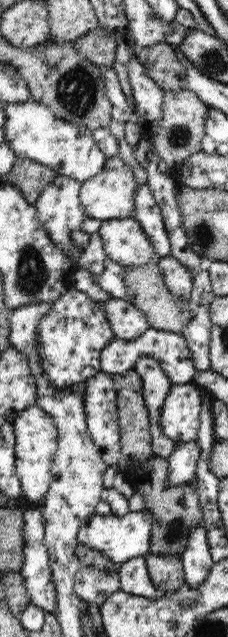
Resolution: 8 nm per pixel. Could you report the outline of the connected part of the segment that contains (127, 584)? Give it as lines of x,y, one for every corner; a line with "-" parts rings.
132,558
119,566
120,590
150,600
160,600
164,593
160,592
150,581
146,570
145,558

